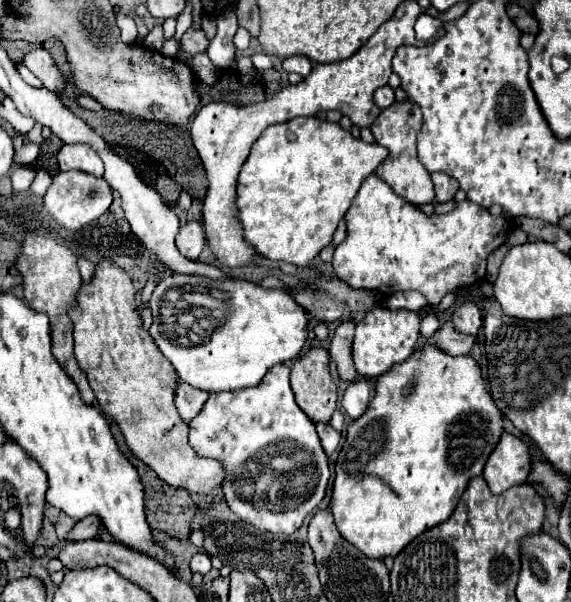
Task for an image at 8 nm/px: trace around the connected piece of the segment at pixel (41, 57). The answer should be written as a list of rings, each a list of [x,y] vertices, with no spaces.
[[[34,49],[30,51],[22,61],[42,83],[46,89],[64,89],[64,79],[60,77],[58,67],[54,65],[52,55],[46,49]]]

